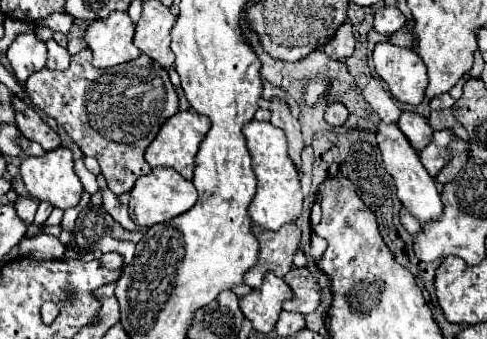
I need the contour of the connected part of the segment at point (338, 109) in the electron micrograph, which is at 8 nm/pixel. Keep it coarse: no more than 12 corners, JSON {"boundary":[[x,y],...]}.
{"boundary":[[341,102],[327,106],[323,118],[329,126],[343,126],[349,110]]}

